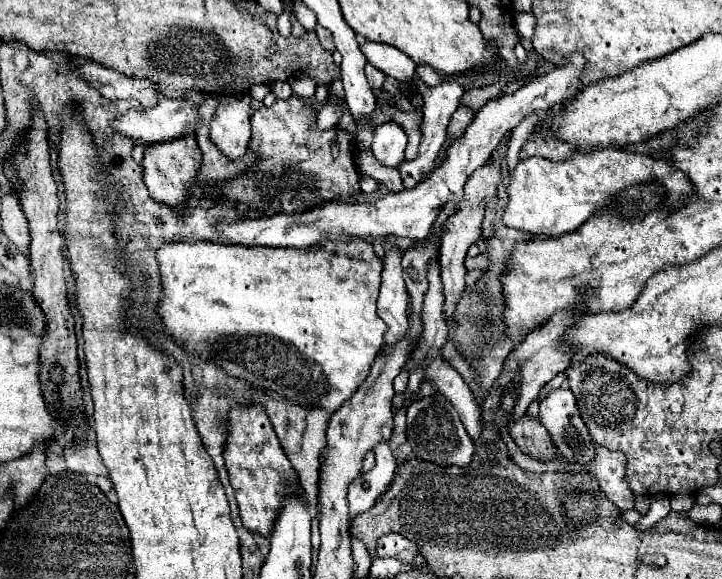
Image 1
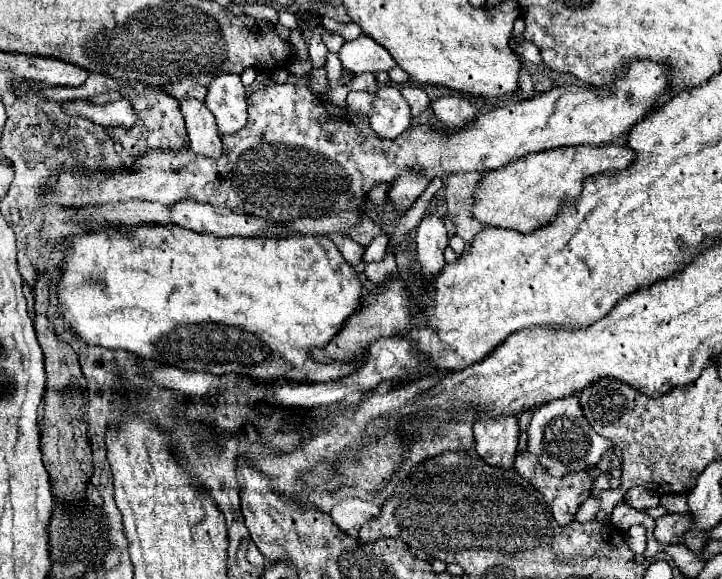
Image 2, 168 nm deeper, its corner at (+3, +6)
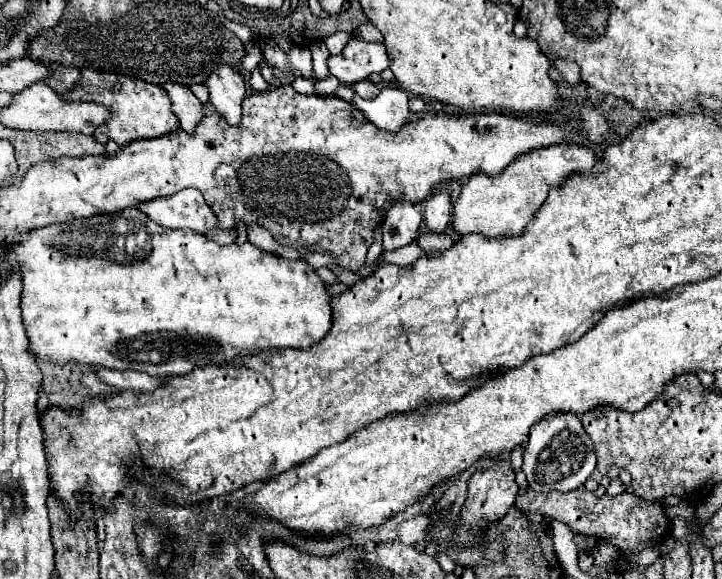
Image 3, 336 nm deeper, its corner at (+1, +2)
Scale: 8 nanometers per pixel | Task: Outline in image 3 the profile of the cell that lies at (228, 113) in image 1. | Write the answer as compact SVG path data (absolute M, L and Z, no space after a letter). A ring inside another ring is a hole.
M220 65L210 73L206 87L210 93L210 101L214 103L218 113L230 125L238 125L242 101L246 97L246 83L242 73L230 65Z

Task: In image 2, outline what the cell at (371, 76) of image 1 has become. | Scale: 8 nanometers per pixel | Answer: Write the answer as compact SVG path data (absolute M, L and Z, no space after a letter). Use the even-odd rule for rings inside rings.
M362 73L362 75L354 75L350 81L350 87L356 91L368 91L368 93L376 93L378 91L378 81L374 79L372 73Z

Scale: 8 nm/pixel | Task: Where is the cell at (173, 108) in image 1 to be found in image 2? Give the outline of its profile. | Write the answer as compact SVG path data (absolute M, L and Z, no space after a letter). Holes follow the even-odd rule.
M80 99L64 105L66 113L80 115L90 121L96 121L102 127L126 127L130 129L136 123L136 109L128 99L118 99L106 105L94 105L92 101Z

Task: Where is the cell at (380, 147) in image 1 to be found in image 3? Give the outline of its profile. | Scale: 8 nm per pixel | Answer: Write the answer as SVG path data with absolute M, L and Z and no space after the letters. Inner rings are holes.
M386 87L372 101L366 101L360 95L354 95L352 103L364 113L364 117L370 123L374 123L378 129L384 129L390 133L396 133L410 117L408 93L402 89Z

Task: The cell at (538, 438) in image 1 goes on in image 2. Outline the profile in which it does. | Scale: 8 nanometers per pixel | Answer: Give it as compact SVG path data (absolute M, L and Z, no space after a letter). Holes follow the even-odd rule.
M613 446L610 447L602 457L596 466L590 467L590 469L576 471L576 473L572 473L572 475L570 473L562 478L556 479L548 473L548 469L542 469L542 467L540 467L540 461L536 461L536 457L532 457L528 451L516 453L516 463L514 463L514 467L516 467L516 471L518 471L526 481L530 481L532 485L536 485L536 487L544 493L544 499L546 499L548 505L552 507L554 519L558 521L558 525L566 527L566 525L570 525L570 523L574 521L574 515L578 513L580 505L590 497L590 487L592 487L592 483L596 481L596 477L606 471L621 472L621 460L614 454Z

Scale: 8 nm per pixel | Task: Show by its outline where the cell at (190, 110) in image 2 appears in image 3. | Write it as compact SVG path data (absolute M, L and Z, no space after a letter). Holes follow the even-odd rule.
M164 85L164 91L168 93L172 101L172 111L180 121L180 127L186 133L192 133L192 129L198 125L198 121L204 117L202 103L196 99L196 95L186 85Z

